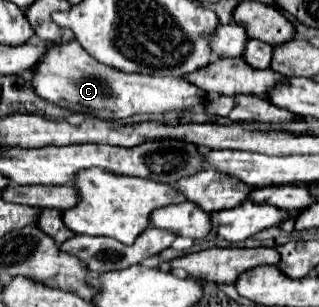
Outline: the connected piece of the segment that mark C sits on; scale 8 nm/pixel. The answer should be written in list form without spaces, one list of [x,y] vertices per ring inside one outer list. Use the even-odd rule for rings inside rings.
[[[76,40],[64,44],[48,44],[42,62],[32,70],[30,86],[34,92],[72,112],[90,114],[106,120],[128,118],[134,114],[166,114],[182,112],[190,106],[202,106],[204,92],[184,78],[160,78],[148,74],[128,74],[96,62]]]

